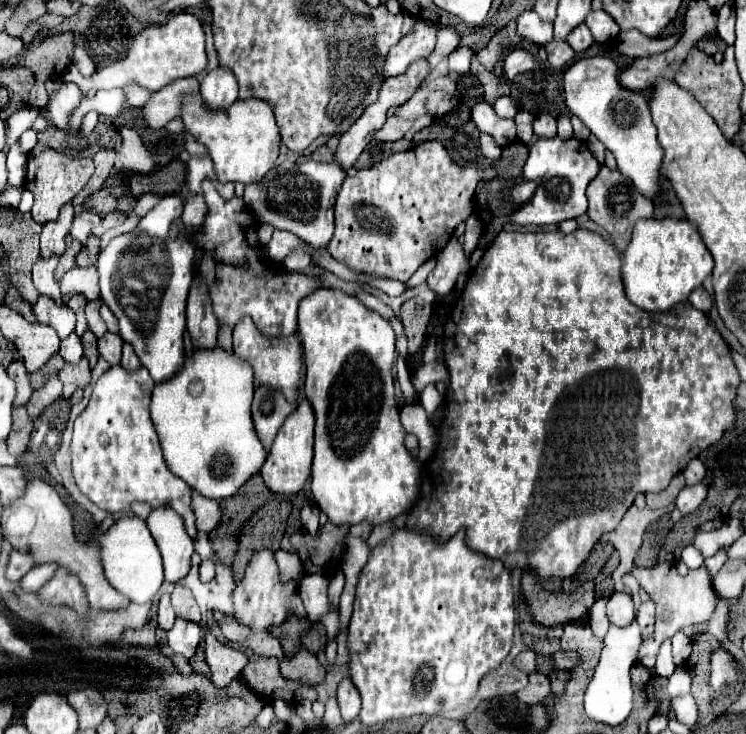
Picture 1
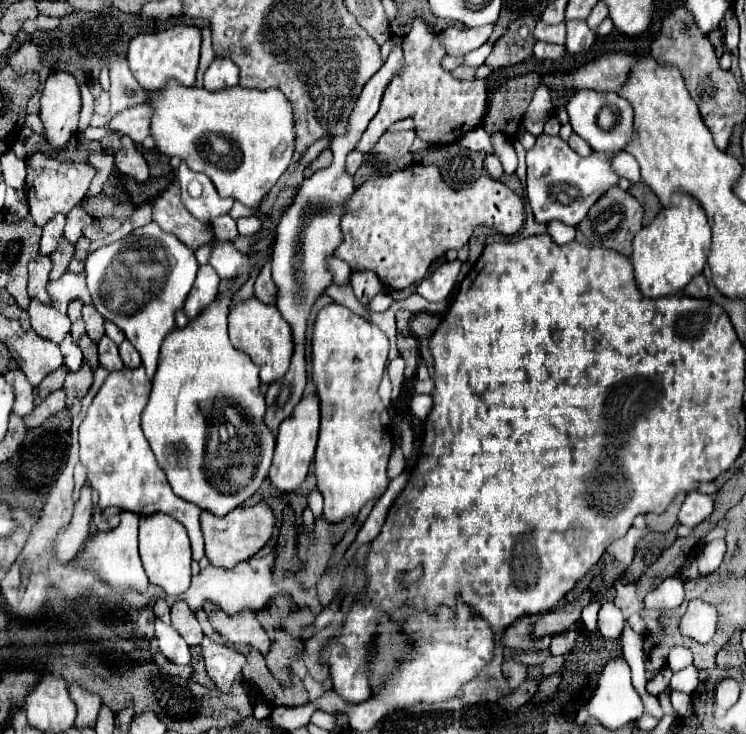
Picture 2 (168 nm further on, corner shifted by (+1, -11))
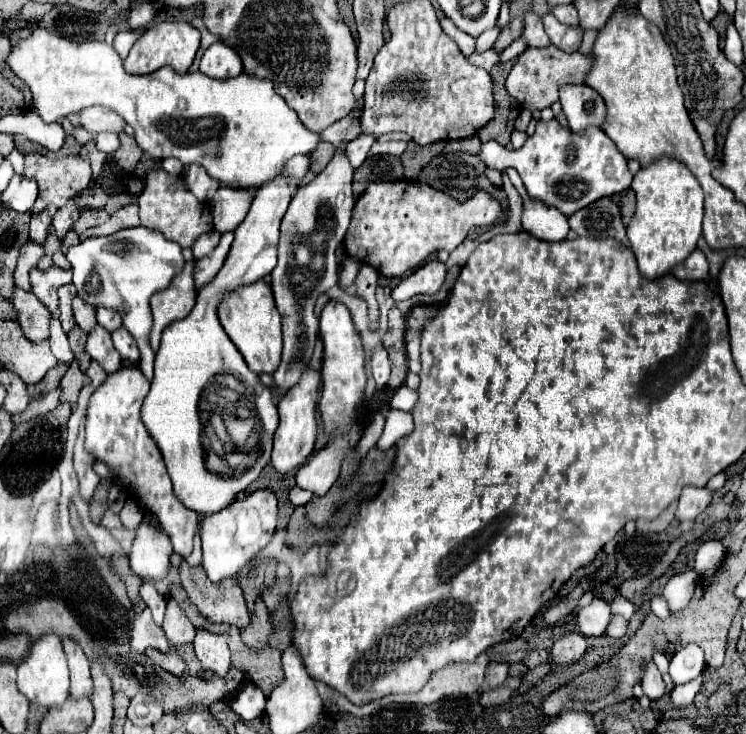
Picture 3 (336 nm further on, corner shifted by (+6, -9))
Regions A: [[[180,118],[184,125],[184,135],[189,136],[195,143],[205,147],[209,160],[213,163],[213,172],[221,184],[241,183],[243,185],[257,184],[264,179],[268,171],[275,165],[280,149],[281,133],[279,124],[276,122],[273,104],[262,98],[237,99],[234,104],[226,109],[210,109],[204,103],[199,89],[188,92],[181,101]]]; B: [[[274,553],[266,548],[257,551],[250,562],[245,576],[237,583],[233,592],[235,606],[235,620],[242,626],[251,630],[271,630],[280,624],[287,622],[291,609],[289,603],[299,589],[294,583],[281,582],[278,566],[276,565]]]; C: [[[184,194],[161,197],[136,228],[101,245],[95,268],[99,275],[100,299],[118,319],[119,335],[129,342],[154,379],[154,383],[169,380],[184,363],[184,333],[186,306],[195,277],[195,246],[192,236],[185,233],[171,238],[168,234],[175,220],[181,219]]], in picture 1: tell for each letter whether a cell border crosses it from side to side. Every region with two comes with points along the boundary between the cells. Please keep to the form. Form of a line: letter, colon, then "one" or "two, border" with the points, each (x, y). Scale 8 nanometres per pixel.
A: one
B: one
C: one

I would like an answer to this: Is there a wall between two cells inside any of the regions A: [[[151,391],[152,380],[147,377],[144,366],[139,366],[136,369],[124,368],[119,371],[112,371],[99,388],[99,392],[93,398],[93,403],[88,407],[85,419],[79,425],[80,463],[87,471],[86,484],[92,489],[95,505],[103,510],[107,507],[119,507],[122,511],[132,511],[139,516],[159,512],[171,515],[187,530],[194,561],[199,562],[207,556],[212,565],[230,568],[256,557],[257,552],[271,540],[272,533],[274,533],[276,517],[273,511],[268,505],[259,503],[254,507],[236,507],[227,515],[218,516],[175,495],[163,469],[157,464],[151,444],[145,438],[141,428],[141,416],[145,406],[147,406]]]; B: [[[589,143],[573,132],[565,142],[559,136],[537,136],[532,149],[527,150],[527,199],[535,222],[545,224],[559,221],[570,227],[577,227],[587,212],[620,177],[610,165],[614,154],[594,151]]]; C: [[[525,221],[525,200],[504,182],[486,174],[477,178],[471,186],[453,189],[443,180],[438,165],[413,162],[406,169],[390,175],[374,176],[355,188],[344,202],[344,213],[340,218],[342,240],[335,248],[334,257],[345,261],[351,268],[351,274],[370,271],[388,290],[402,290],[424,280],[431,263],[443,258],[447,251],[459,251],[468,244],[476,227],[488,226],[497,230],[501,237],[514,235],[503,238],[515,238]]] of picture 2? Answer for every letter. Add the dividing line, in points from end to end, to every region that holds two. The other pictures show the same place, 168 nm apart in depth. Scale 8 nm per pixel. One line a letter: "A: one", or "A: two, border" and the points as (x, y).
A: two, border (202, 510), (199, 514), (199, 526), (203, 538), (203, 549), (206, 555)
B: two, border (566, 143), (582, 156), (586, 156), (594, 151)
C: one

